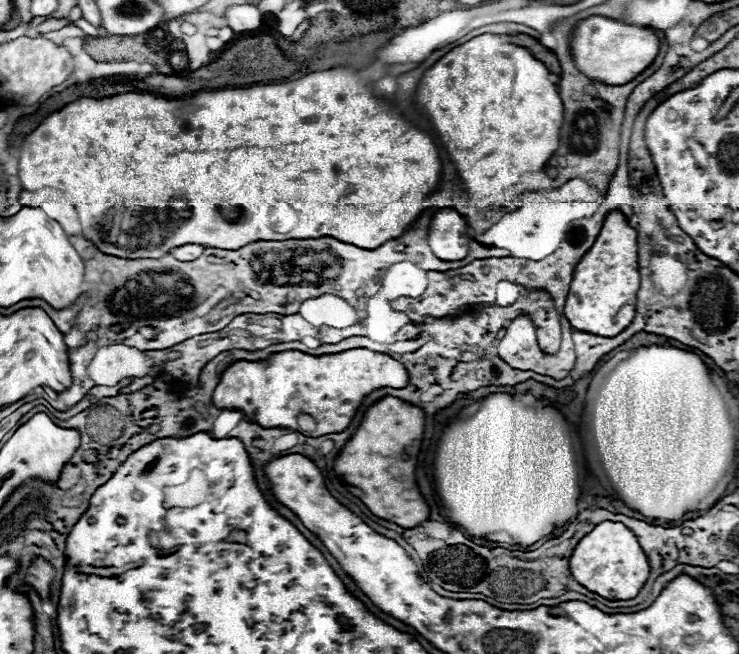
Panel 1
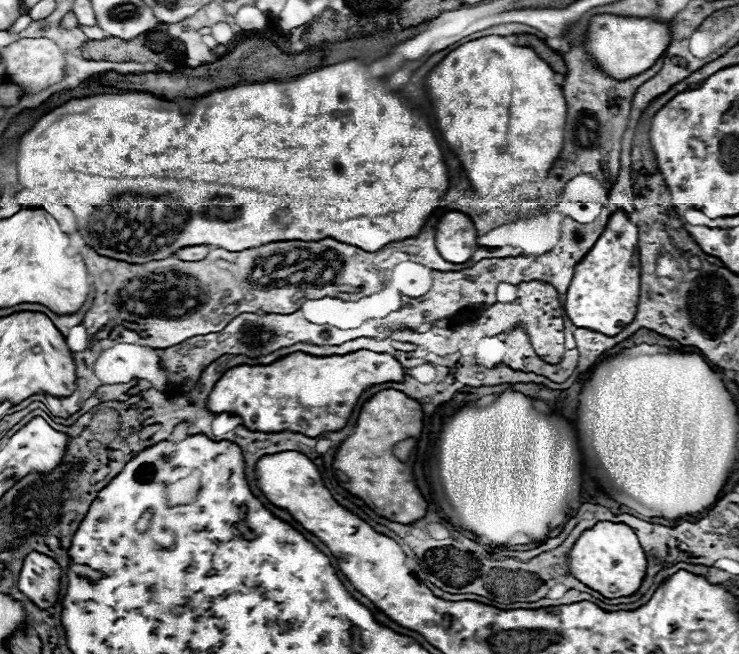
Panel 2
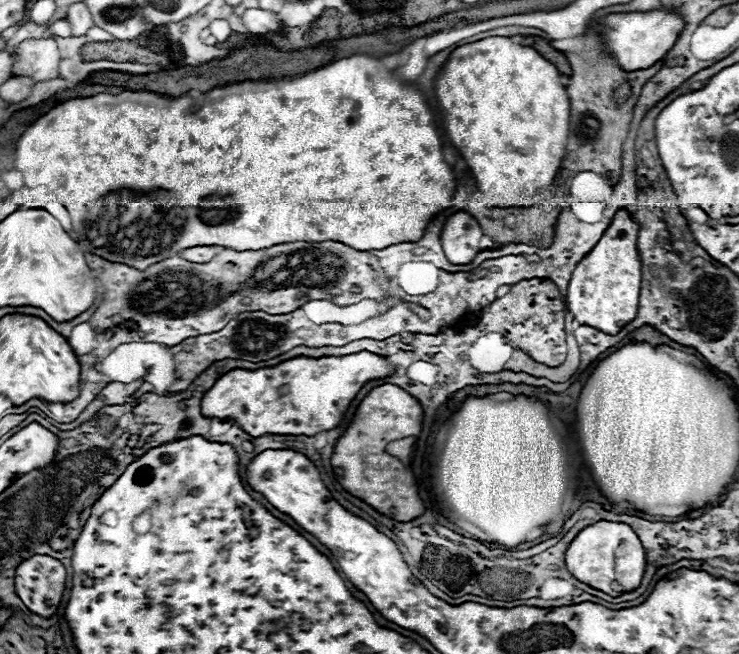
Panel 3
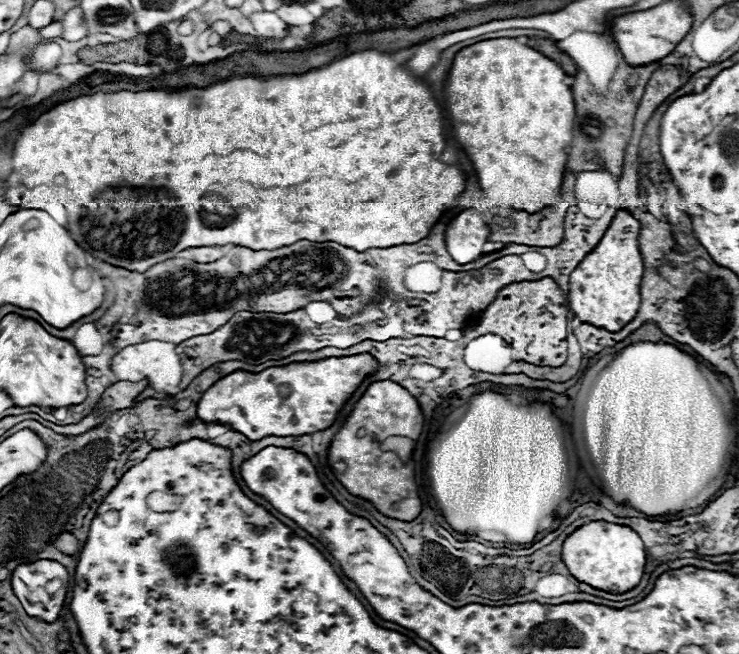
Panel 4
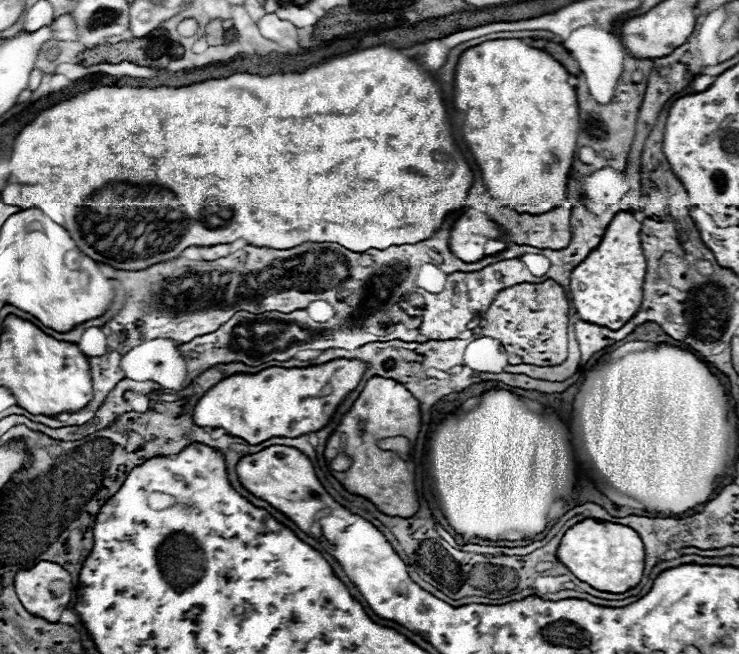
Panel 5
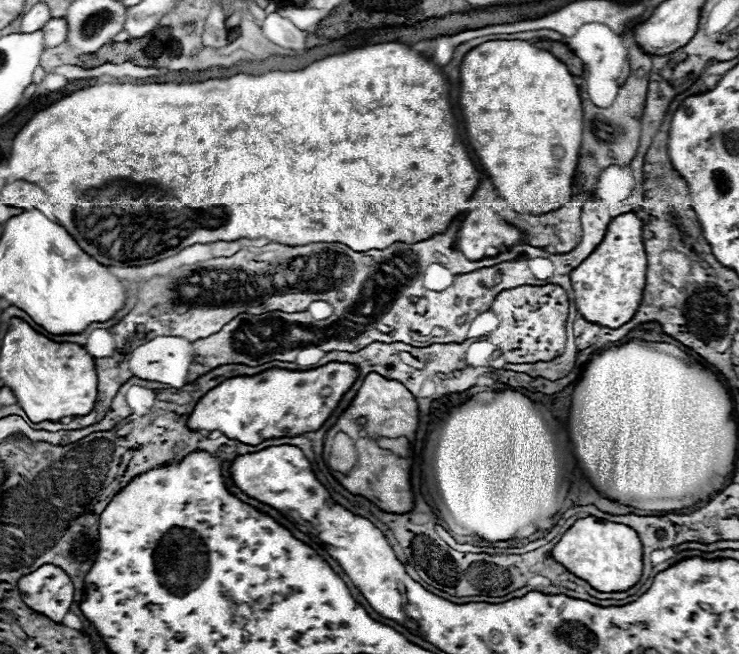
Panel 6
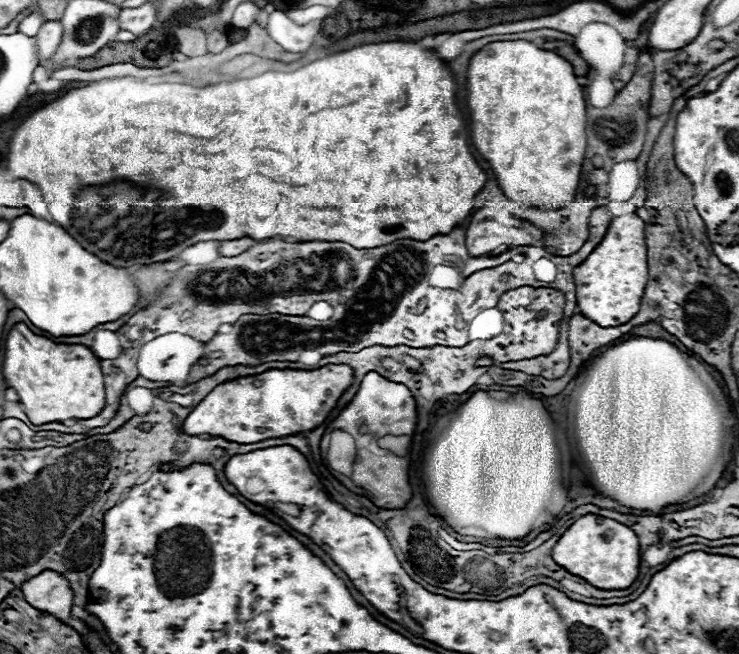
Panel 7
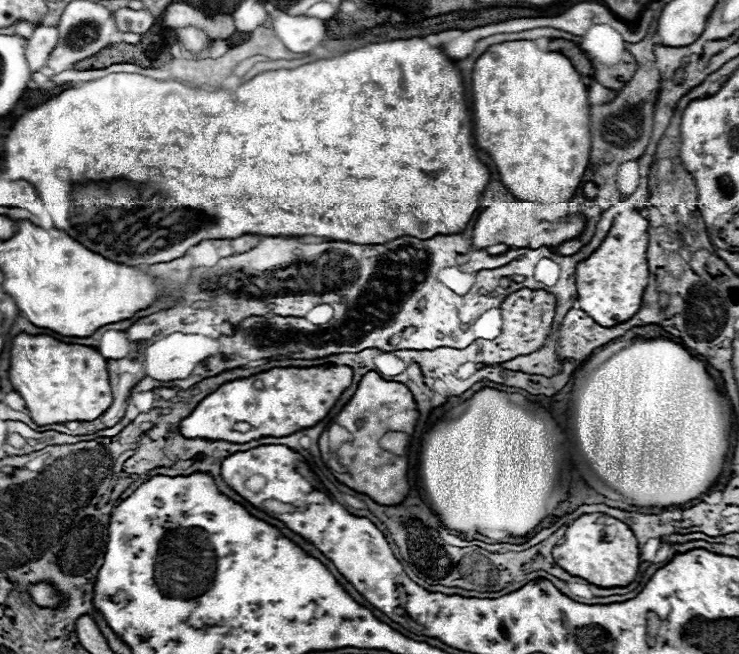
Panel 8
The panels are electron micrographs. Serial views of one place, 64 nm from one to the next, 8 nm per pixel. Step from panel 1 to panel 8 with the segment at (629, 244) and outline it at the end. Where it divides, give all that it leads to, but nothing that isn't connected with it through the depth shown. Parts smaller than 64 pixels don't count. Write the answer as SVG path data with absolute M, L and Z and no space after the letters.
M636 210L622 212L620 216L614 218L614 224L592 256L582 260L576 266L576 286L578 286L578 308L582 308L596 324L604 324L606 328L612 324L620 324L624 320L630 320L642 304L642 294L648 286L648 262L646 262L646 248L648 248L648 220L642 218Z

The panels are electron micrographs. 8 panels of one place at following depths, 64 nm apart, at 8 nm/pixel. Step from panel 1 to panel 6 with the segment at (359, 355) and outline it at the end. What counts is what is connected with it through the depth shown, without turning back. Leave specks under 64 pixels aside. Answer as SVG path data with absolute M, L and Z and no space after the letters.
M330 362L314 370L270 368L256 376L228 378L196 404L186 426L196 432L220 430L230 440L252 446L268 438L300 436L304 432L318 430L328 420L356 378L358 368L344 362Z

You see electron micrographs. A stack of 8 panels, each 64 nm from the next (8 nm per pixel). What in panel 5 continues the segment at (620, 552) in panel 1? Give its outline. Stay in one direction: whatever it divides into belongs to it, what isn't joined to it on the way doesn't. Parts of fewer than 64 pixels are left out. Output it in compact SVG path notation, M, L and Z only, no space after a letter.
M586 518L574 524L562 538L556 558L582 582L588 582L600 592L622 594L642 580L644 544L630 526Z

